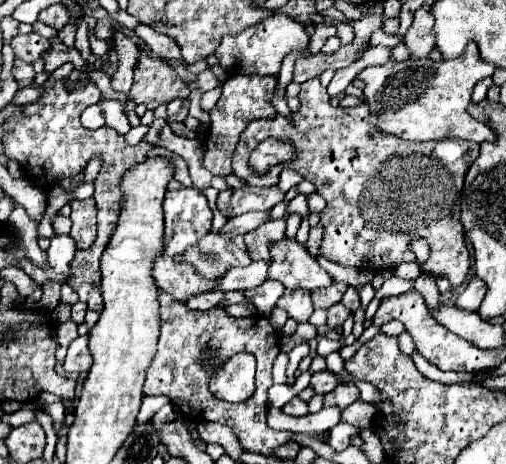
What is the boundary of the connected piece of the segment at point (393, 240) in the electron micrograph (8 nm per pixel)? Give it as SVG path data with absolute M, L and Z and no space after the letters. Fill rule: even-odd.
M319 78L307 80L301 84L301 110L293 114L291 122L277 114L275 118L265 120L253 120L241 134L237 150L231 158L233 162L233 174L241 178L247 186L275 186L279 182L279 172L283 170L273 168L269 176L253 176L249 172L247 160L249 152L257 148L259 142L265 138L277 138L277 140L289 140L297 148L295 162L289 162L289 168L301 174L305 180L315 184L317 192L327 200L325 210L321 212L321 226L323 226L323 244L321 244L321 256L337 262L341 266L361 268L367 272L381 272L397 268L403 262L417 262L415 252L409 248L411 240L423 238L429 242L429 258L427 262L419 264L421 272L429 272L435 276L449 278L451 286L457 288L463 284L467 272L469 272L469 252L465 246L465 232L463 224L459 220L461 214L461 202L459 194L463 188L463 178L469 168L469 164L479 156L479 144L473 144L469 140L431 140L431 142L407 142L397 136L385 136L377 132L375 120L377 114L369 112L369 106L363 102L357 108L333 108L329 104L329 94L321 86Z

